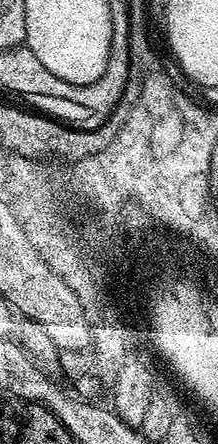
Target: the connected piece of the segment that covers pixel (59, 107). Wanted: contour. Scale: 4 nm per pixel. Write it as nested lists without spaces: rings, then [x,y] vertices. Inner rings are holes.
[[[120,33],[120,37],[111,37],[111,41],[120,41],[120,45],[111,43],[106,69],[94,83],[78,85],[57,77],[56,81],[44,81],[44,85],[40,85],[40,99],[45,100],[42,109],[47,116],[68,125],[98,125],[112,114],[129,79],[129,33]]]

